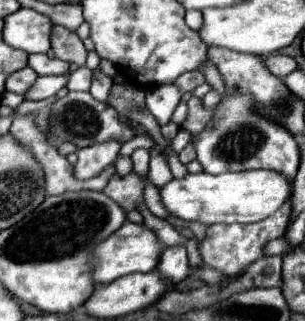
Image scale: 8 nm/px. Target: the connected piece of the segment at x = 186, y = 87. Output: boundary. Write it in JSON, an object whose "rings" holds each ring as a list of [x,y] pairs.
{"rings":[[[196,70],[196,72],[186,72],[186,74],[182,74],[182,78],[178,78],[176,86],[180,86],[182,92],[192,92],[196,86],[200,86],[200,84],[204,84],[204,82],[206,82],[204,74]]]}

